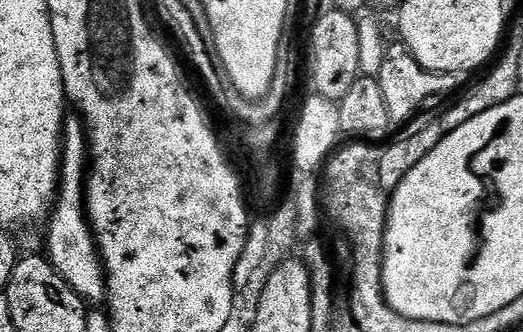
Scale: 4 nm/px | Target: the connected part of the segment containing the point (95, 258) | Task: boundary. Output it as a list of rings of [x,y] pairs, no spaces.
[[[70,116],[62,123],[62,168],[54,209],[51,210],[48,225],[45,227],[47,228],[45,253],[59,276],[81,296],[83,302],[102,304],[107,301],[106,269],[102,266],[98,243],[94,241],[94,232],[90,228],[89,218],[86,217],[87,177],[86,128],[81,117]]]

